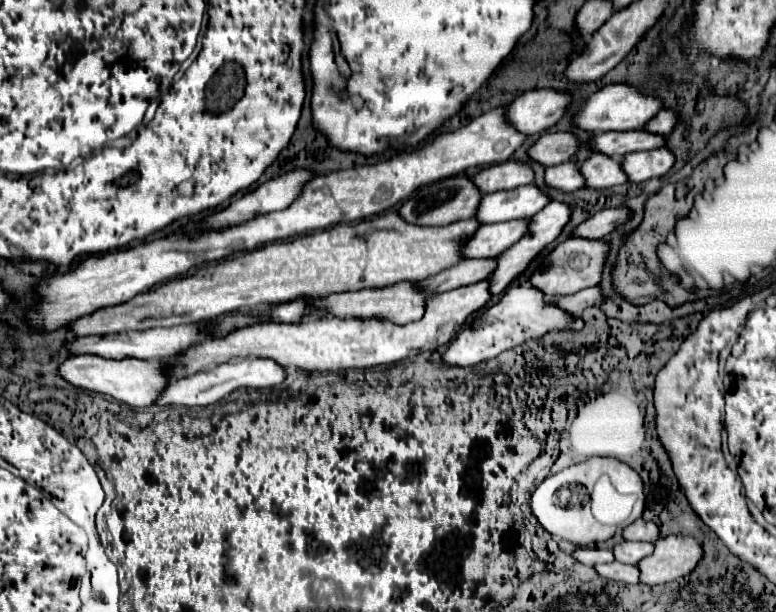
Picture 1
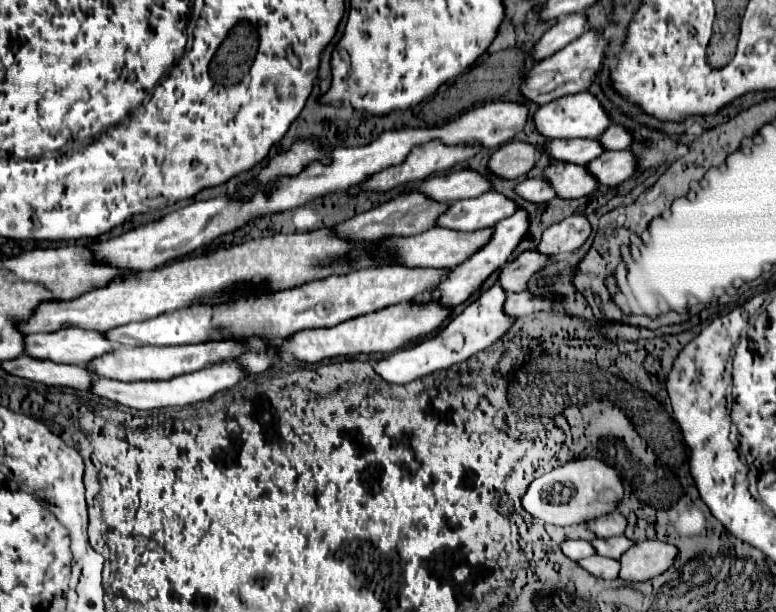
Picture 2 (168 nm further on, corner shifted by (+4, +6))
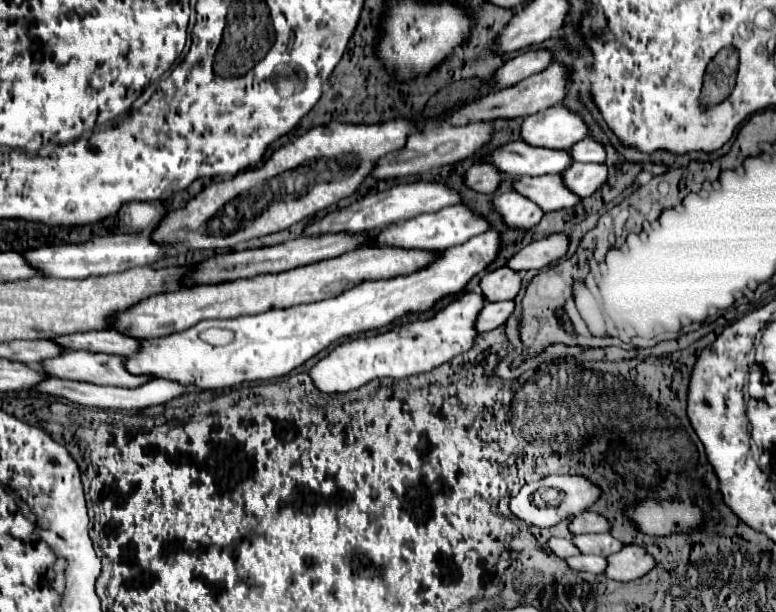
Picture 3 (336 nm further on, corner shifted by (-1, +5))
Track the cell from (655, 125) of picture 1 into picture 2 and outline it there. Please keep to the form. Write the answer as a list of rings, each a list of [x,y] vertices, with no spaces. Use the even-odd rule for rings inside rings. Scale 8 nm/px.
[[[611,124],[605,130],[605,134],[601,136],[601,144],[607,150],[625,150],[633,144],[633,134],[631,134],[631,130],[627,130],[621,124]]]

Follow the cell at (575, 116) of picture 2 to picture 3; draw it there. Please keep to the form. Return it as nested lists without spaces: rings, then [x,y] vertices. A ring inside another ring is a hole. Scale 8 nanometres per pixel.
[[[554,105],[526,117],[520,127],[520,137],[534,147],[568,151],[574,143],[588,137],[588,127],[566,107]]]

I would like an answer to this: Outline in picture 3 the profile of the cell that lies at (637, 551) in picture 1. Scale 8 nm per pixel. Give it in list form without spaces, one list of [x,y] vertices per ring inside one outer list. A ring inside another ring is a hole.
[[[602,533],[602,535],[574,535],[572,543],[580,549],[580,553],[592,553],[592,555],[600,555],[600,557],[608,557],[612,553],[618,553],[618,549],[624,547],[610,533]]]

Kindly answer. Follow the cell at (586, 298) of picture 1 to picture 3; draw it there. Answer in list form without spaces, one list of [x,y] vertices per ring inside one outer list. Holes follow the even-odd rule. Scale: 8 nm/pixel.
[[[500,301],[500,303],[484,303],[484,307],[480,309],[476,321],[474,321],[474,329],[476,333],[486,333],[492,331],[496,327],[500,327],[508,315],[514,309],[514,301]]]

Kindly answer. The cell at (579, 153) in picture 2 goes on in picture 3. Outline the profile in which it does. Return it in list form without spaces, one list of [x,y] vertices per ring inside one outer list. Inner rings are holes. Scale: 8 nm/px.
[[[514,141],[494,151],[488,151],[480,161],[494,165],[504,175],[538,177],[538,175],[562,173],[562,169],[566,169],[566,165],[572,163],[572,157],[568,151],[534,149],[524,141]]]

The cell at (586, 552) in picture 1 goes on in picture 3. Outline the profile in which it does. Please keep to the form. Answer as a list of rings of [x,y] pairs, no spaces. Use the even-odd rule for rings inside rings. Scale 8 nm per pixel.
[[[550,539],[548,547],[550,547],[552,553],[556,553],[562,559],[566,559],[570,555],[578,555],[578,551],[574,549],[574,543],[568,541],[568,539]]]

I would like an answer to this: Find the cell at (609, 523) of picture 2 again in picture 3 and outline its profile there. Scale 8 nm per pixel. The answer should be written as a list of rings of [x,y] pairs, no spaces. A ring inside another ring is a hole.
[[[586,511],[586,513],[578,515],[578,517],[574,517],[568,523],[568,529],[574,535],[578,535],[578,533],[608,533],[610,531],[610,523],[604,517],[598,517],[596,513]]]

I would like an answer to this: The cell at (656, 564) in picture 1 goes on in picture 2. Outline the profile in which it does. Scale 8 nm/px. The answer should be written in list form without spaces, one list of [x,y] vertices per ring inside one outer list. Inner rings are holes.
[[[657,540],[637,542],[625,556],[621,556],[621,580],[645,582],[667,572],[677,560],[677,546]]]

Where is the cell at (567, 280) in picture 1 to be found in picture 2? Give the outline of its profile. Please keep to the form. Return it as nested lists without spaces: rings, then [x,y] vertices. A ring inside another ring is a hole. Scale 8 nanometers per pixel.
[[[527,250],[503,268],[499,276],[501,286],[505,288],[505,292],[523,292],[527,290],[533,274],[541,272],[551,262],[553,262],[551,256],[541,254],[539,250]]]

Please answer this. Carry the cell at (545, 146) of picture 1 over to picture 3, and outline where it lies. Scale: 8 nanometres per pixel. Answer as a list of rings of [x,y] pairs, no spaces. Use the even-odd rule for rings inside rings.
[[[474,163],[464,173],[466,187],[474,189],[476,193],[494,193],[500,185],[500,179],[502,179],[502,173],[498,175],[498,169],[494,169],[494,165],[486,165],[486,163]]]

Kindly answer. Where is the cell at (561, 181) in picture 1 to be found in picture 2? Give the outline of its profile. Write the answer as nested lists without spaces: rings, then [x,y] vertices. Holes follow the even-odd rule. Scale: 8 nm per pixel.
[[[541,176],[521,180],[517,184],[517,194],[523,196],[525,200],[531,200],[531,202],[549,202],[551,198],[557,196],[553,190],[553,184]]]

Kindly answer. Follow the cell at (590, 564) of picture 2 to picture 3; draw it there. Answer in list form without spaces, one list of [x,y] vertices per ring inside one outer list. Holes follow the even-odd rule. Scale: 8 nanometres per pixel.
[[[574,555],[574,557],[568,557],[566,563],[574,571],[588,571],[594,575],[600,575],[606,569],[606,559],[598,555]]]

